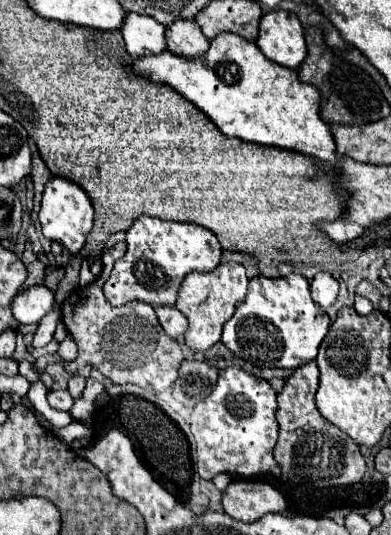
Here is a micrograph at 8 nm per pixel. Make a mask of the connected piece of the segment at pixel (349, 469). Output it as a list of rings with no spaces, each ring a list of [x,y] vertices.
[[[310,361],[298,367],[288,379],[278,395],[278,423],[280,439],[274,449],[274,457],[282,467],[280,479],[286,483],[302,485],[312,483],[318,487],[340,487],[360,483],[364,477],[364,457],[358,445],[338,427],[328,423],[316,409],[314,395],[318,389],[318,365]]]

